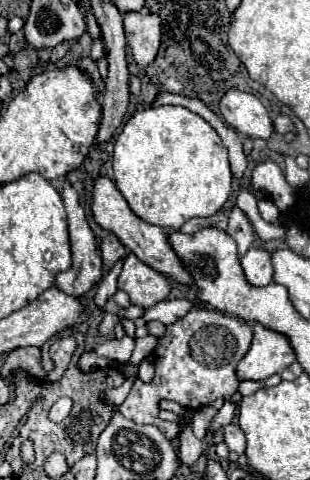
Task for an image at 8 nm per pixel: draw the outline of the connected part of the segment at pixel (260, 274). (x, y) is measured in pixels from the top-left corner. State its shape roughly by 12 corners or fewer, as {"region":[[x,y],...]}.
{"region":[[265,248],[243,254],[241,268],[251,286],[273,280],[273,264]]}

